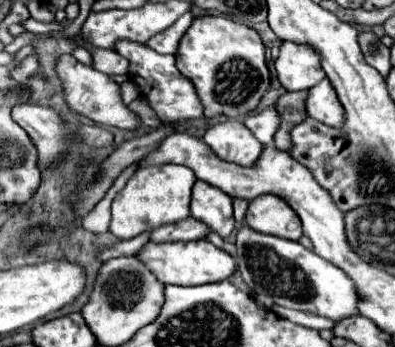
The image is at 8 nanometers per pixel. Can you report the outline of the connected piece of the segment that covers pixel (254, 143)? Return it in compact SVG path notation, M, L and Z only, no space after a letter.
M234 119L208 127L202 139L224 161L232 161L246 167L254 165L262 151L262 143L254 137L254 133L244 123Z

